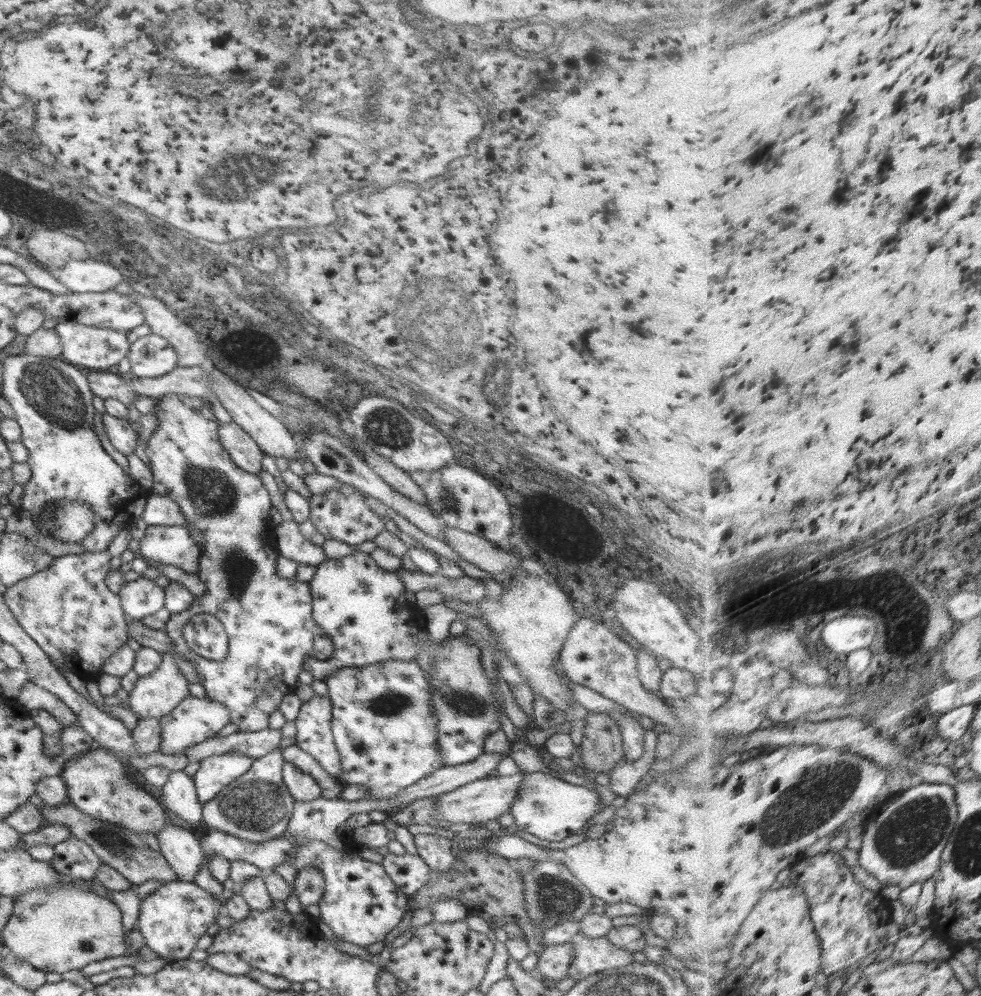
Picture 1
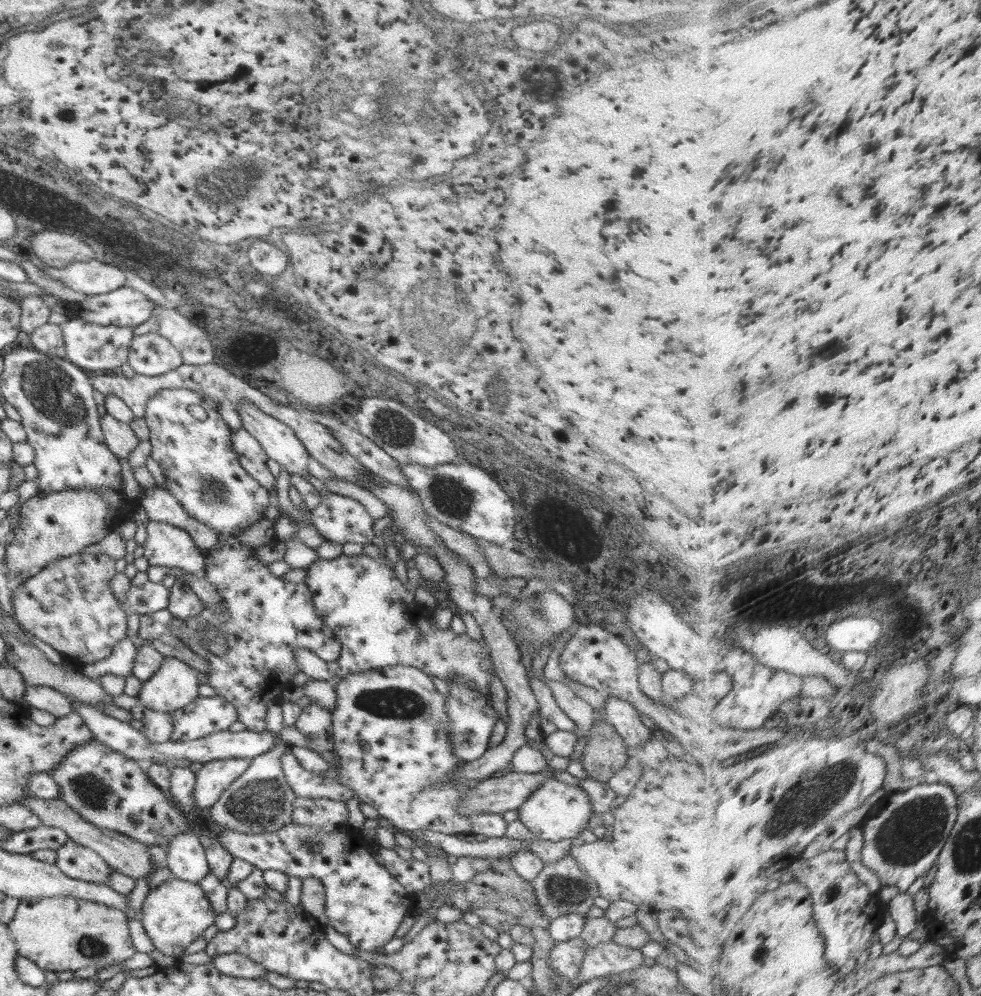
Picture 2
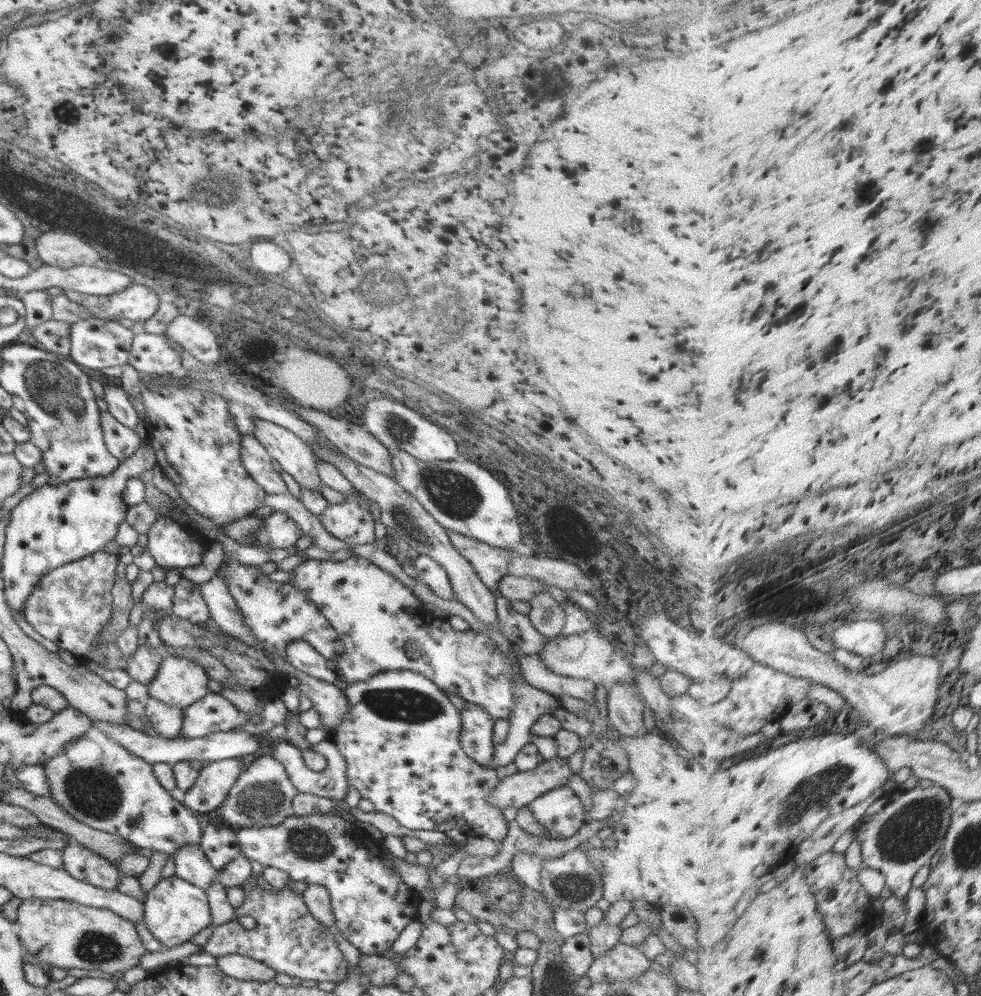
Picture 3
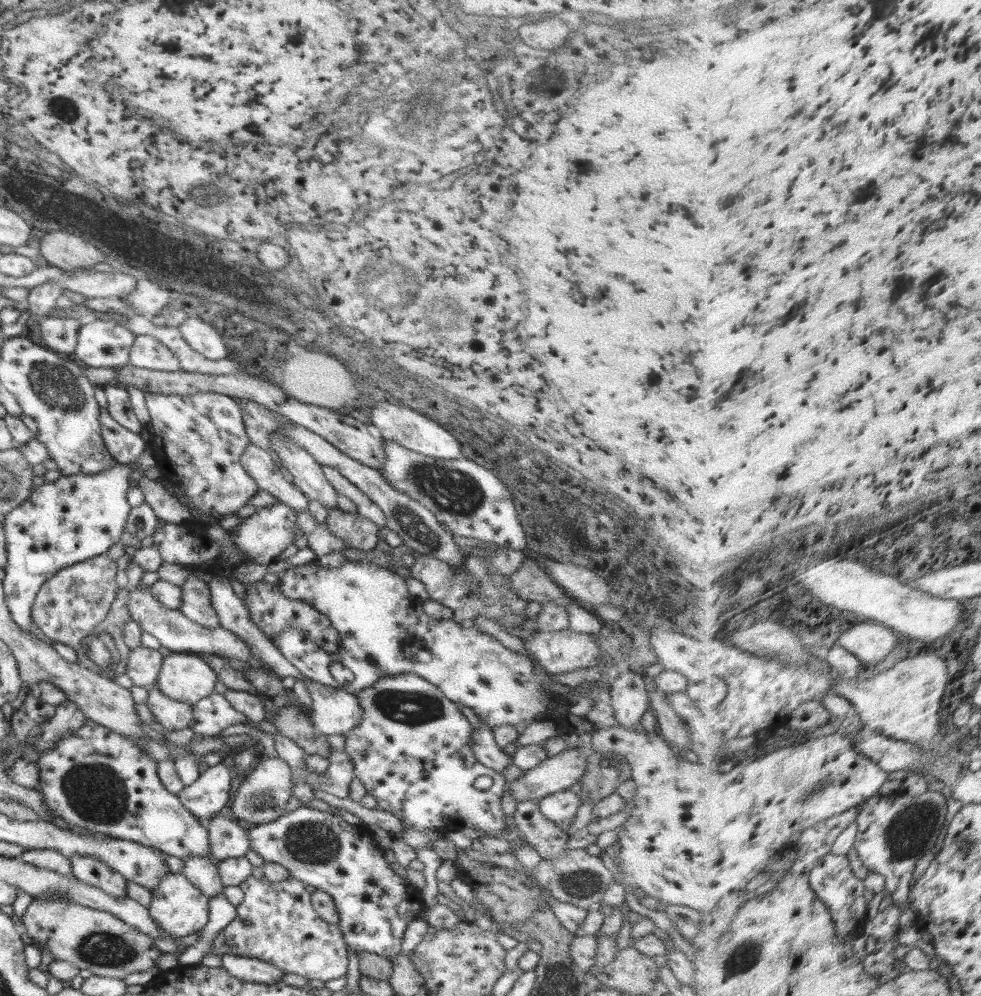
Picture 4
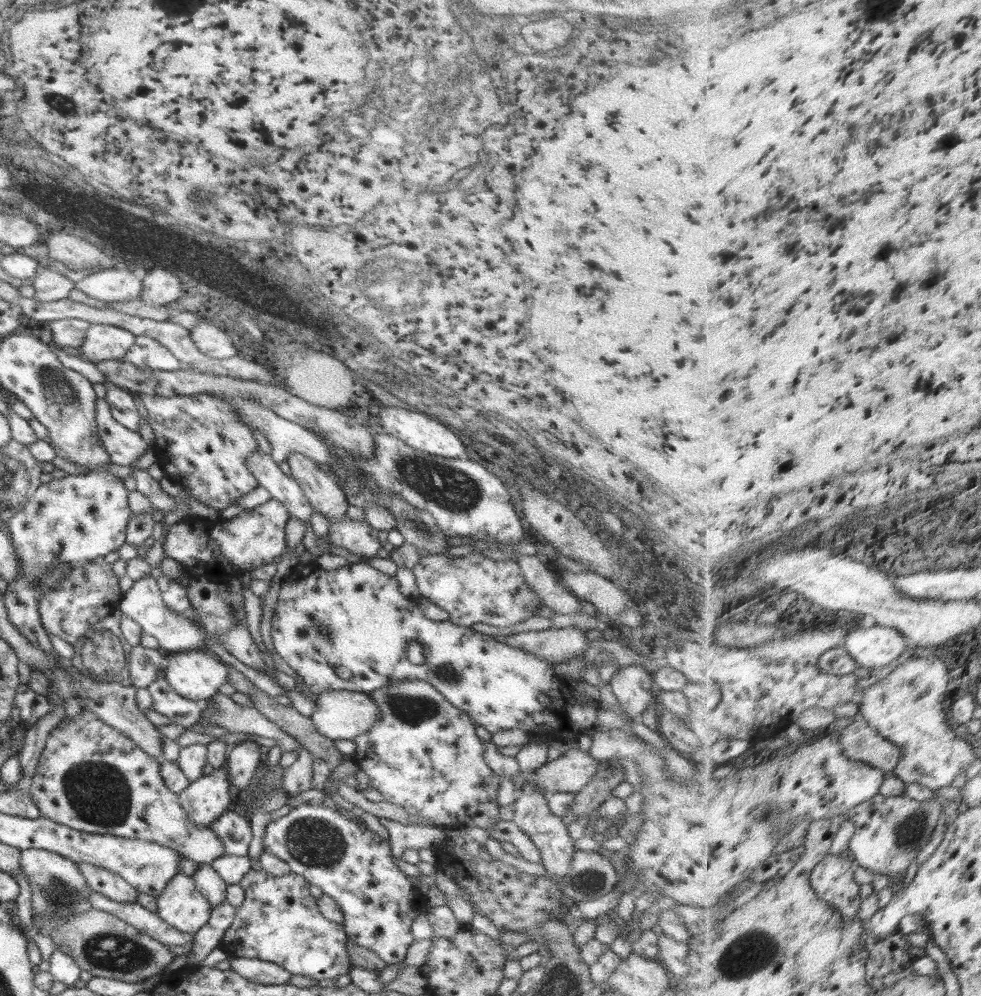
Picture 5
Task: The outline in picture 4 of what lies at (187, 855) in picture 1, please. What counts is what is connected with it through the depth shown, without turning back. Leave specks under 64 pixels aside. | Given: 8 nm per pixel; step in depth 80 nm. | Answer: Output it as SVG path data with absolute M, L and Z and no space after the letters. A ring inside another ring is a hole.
M186 857L181 872L204 896L209 899L224 890L214 860L208 857Z

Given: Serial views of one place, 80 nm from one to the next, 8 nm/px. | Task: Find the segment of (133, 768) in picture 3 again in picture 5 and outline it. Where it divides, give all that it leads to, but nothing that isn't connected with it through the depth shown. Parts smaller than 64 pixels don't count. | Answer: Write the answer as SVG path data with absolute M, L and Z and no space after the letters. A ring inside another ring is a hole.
M84 707L76 720L60 722L50 732L29 792L40 817L73 830L154 842L164 848L172 848L184 859L193 860L198 865L211 863L224 855L224 844L220 838L208 827L198 828L180 806L178 795L164 786L160 761L136 747L130 738L101 722L96 714Z

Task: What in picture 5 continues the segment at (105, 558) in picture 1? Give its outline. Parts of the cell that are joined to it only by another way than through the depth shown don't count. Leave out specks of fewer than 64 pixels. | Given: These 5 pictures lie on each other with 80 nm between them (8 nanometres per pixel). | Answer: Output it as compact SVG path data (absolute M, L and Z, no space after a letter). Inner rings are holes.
M104 557L73 567L67 578L57 582L55 588L42 592L38 600L40 620L48 634L54 634L72 645L76 644L78 638L91 638L96 633L95 624L112 614L123 597L118 579Z

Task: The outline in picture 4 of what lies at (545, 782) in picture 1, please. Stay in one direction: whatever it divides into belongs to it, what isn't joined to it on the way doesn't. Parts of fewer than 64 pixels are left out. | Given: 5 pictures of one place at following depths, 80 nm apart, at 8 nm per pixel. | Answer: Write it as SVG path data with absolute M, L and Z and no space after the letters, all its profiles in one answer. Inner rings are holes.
M575 789L554 792L538 801L540 812L567 835L573 833L570 825L580 805L581 798Z

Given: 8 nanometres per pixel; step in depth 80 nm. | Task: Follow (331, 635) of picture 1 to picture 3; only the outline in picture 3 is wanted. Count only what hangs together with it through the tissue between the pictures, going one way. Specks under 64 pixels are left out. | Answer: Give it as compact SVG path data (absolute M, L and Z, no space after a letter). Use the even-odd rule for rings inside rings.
M356 554L346 556L342 562L306 559L291 571L293 576L289 583L302 592L307 592L308 598L328 619L345 646L344 652L339 657L329 661L317 650L307 647L304 641L288 642L285 653L287 660L296 667L296 670L304 671L304 674L309 674L312 678L337 685L340 690L346 690L355 682L368 680L379 672L413 670L434 681L441 691L456 694L468 703L482 707L495 722L510 717L516 699L511 678L522 675L521 668L516 661L511 663L510 659L505 659L484 633L476 633L471 629L456 631L447 619L437 612L427 610L426 604L416 598L416 595L393 575ZM335 668L342 670L344 675L338 675Z

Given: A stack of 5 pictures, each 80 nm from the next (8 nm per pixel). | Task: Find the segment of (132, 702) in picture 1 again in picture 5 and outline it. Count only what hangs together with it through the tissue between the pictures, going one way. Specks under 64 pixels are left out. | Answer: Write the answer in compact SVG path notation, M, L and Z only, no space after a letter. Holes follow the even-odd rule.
M206 649L166 653L165 679L182 698L194 702L214 697L228 680L222 660Z

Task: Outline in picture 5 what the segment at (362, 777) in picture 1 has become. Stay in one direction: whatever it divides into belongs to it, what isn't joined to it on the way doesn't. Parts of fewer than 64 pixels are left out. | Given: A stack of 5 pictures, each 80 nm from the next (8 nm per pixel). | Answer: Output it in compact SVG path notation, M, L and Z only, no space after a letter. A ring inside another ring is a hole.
M419 678L393 682L390 686L373 690L368 696L378 706L378 721L368 733L352 739L352 742L356 746L353 757L368 776L369 786L378 790L384 801L397 804L409 815L424 819L427 822L424 825L432 824L449 831L478 826L489 832L500 820L496 794L502 780L486 766L482 758L484 746L476 736L471 718Z

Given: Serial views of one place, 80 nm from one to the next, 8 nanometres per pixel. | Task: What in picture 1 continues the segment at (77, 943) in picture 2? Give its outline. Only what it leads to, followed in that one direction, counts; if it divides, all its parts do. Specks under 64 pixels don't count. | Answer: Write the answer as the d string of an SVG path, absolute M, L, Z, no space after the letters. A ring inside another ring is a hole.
M60 882L53 888L35 888L13 899L13 911L1 936L6 948L35 966L36 970L62 975L69 970L81 970L90 962L126 954L122 913L112 899L104 898L86 888L78 888L75 884Z

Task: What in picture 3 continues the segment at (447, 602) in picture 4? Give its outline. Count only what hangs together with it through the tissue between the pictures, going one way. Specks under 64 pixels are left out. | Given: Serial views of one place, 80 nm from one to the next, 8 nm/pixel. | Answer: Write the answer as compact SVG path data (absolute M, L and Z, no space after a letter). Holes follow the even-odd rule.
M418 555L411 563L417 570L419 580L426 584L433 592L446 600L456 599L455 592L451 587L451 580L443 566L440 566L430 556L426 555Z

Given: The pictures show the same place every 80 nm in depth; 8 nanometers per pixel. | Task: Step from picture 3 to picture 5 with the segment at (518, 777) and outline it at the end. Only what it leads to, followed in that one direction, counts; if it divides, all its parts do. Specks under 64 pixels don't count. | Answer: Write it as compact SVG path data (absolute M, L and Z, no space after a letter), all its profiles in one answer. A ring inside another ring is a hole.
M570 748L556 761L547 761L532 773L527 781L534 788L545 792L573 792L584 789L596 777L598 761L587 752Z

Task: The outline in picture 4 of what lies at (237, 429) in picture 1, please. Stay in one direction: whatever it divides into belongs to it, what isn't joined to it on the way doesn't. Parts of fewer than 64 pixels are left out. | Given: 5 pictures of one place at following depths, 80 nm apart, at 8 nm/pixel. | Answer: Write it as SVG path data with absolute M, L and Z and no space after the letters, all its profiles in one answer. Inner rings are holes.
M249 442L241 456L241 465L268 494L294 510L307 510L309 499L294 484L288 482L272 460L269 451Z

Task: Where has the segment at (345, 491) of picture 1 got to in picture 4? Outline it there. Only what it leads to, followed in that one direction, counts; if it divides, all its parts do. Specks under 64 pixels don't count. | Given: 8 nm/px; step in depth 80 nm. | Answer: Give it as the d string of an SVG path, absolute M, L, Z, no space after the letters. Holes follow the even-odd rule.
M339 508L330 510L326 526L348 546L360 551L372 550L378 542L380 527L358 512L348 513Z

